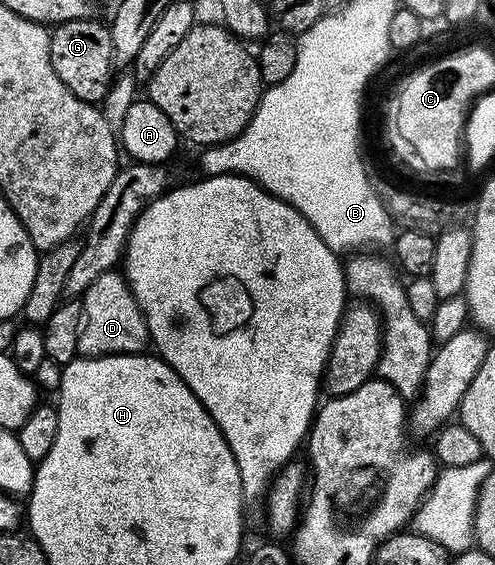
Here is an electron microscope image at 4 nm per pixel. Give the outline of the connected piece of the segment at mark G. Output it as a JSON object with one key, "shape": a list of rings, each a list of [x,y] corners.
{"shape":[[[74,19],[58,24],[51,31],[49,57],[57,77],[61,77],[65,89],[69,89],[73,97],[99,105],[111,91],[111,78],[117,74],[117,68],[110,26],[106,22],[98,23],[97,19]]]}

